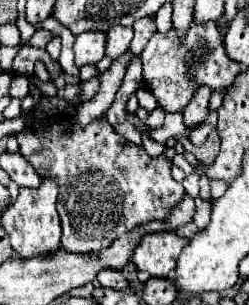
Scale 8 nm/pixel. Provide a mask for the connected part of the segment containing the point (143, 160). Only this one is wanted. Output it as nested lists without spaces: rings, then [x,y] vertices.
[[[59,115],[53,117],[51,123],[27,127],[17,135],[17,141],[19,153],[35,167],[39,177],[59,179],[57,211],[63,227],[61,247],[71,253],[91,253],[97,249],[105,249],[117,237],[129,233],[139,223],[165,219],[171,207],[175,207],[175,203],[185,195],[183,185],[171,177],[173,163],[165,155],[147,155],[143,147],[137,147],[123,135],[119,135],[105,117],[93,119],[89,125],[81,125],[71,115]]]

